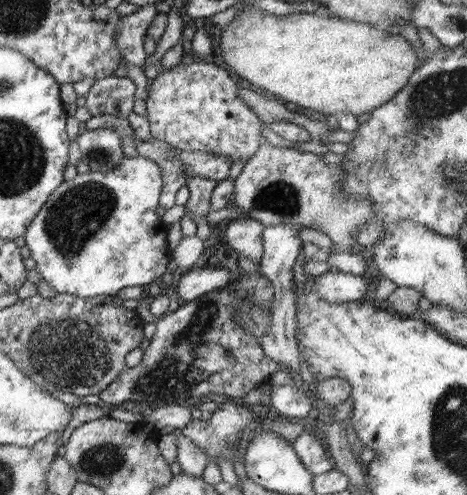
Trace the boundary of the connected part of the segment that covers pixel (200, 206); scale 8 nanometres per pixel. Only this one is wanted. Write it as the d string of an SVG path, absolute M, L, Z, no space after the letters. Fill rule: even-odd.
M190 177L186 179L186 185L190 190L189 200L184 204L186 215L197 225L196 236L205 240L211 236L211 226L205 216L211 212L210 198L214 191L214 186L219 180L210 178Z

